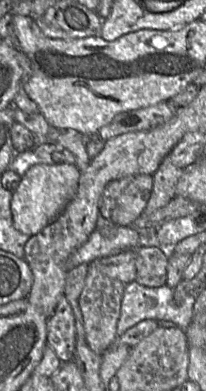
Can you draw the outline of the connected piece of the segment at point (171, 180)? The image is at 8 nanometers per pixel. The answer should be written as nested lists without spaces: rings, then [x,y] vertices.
[[[168,157],[161,161],[153,174],[153,187],[143,214],[153,213],[176,196],[176,185],[182,174],[183,169],[173,165]]]

